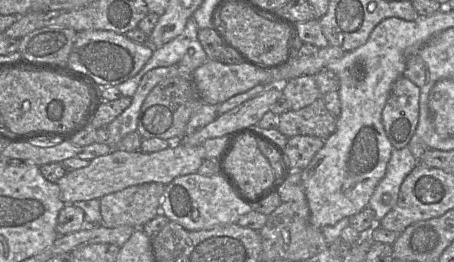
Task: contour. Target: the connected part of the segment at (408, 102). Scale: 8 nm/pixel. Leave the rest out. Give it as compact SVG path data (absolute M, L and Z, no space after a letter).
M405 76L394 83L382 111L382 123L394 149L402 149L416 133L420 114L420 88Z

